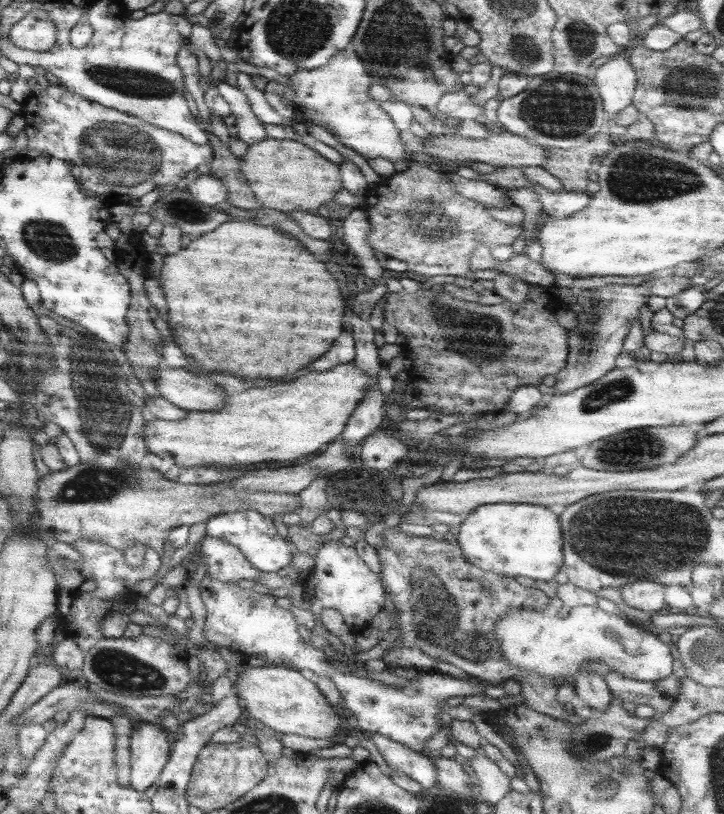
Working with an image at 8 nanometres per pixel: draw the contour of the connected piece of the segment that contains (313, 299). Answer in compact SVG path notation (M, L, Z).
M233 220L233 222L223 222L219 224L213 232L201 234L199 238L191 240L187 244L187 248L181 248L175 254L169 254L162 258L162 266L159 272L160 287L165 294L165 302L167 302L167 316L169 316L169 328L175 336L177 346L183 350L183 354L187 356L189 364L195 366L197 370L217 370L217 372L227 372L231 376L243 378L245 382L253 384L253 386L265 386L267 380L275 380L287 374L293 374L297 370L301 370L311 356L311 362L315 358L319 358L323 352L327 352L327 348L333 344L333 340L343 332L343 296L339 292L339 286L335 284L335 278L327 272L323 262L317 262L297 240L283 236L281 232L277 232L271 226L257 226L245 220Z

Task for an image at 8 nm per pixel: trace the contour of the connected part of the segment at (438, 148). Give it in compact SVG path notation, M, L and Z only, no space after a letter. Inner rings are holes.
M493 131L487 138L475 139L457 135L457 133L443 133L442 135L433 135L433 137L425 138L425 154L433 158L441 158L441 160L457 160L457 162L481 162L481 164L489 164L496 167L515 167L524 166L541 167L545 157L547 157L546 148L534 145L520 136L511 134L510 132Z

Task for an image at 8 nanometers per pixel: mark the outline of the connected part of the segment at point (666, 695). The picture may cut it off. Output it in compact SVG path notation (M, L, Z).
M608 671L603 676L603 681L614 700L651 707L656 715L667 711L675 701L678 680L679 674L673 673L653 683L636 682L617 674L615 671Z

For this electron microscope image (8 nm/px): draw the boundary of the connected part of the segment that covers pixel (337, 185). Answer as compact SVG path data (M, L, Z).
M265 138L245 146L238 161L239 170L251 194L263 208L279 212L313 211L333 200L341 188L339 166L297 140Z

